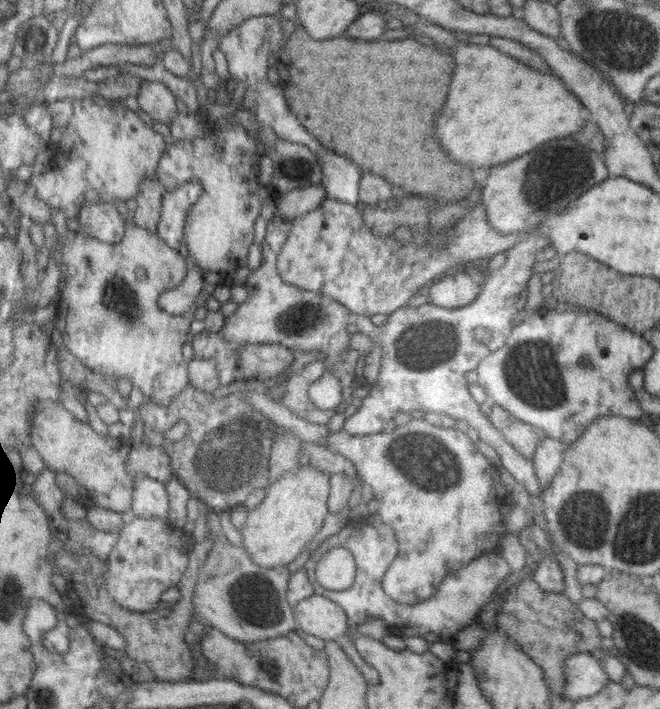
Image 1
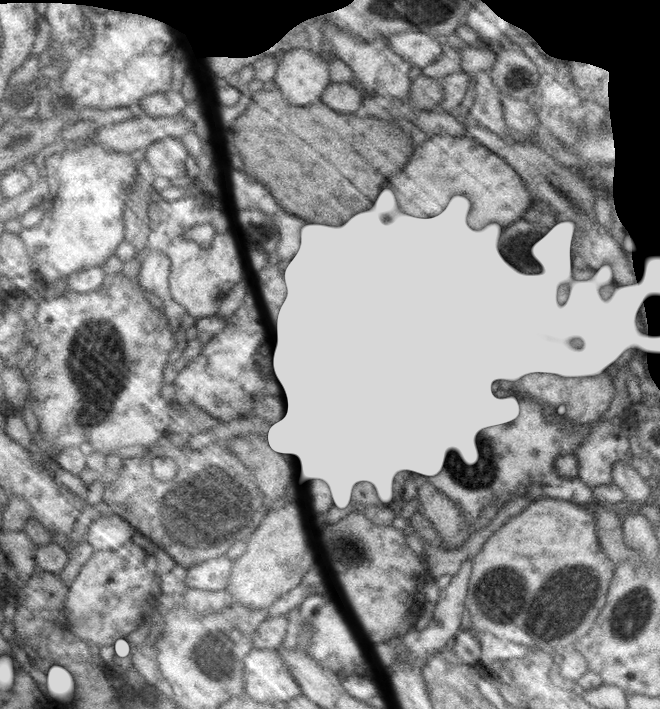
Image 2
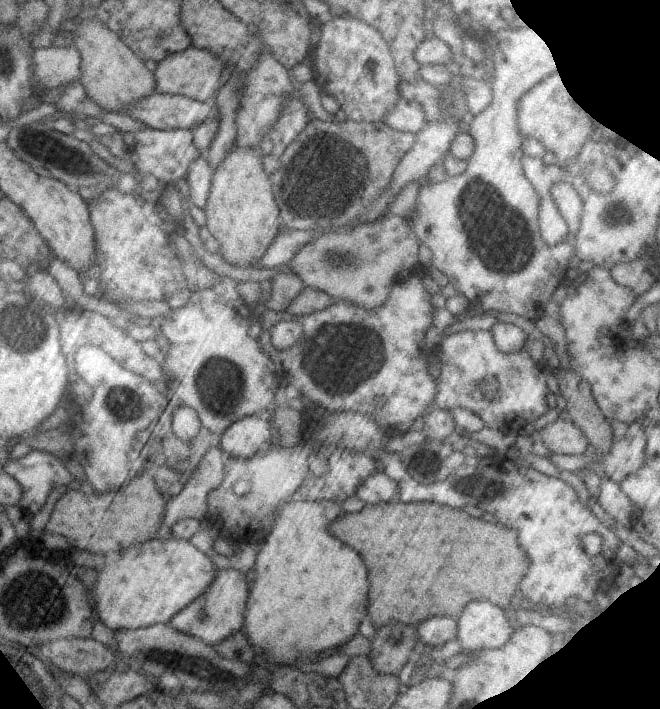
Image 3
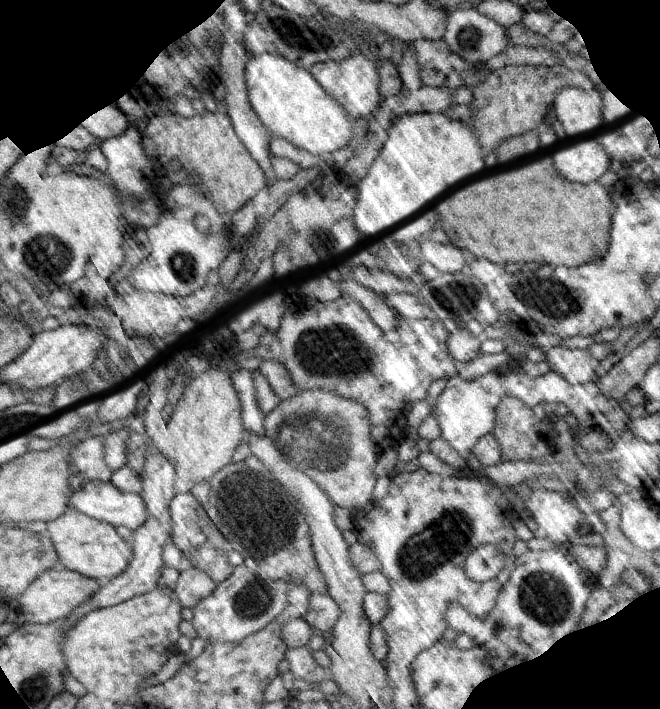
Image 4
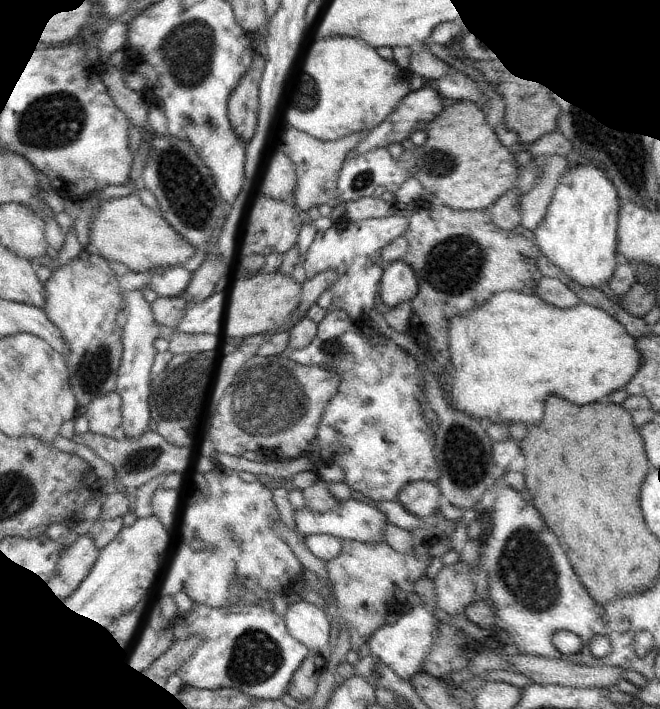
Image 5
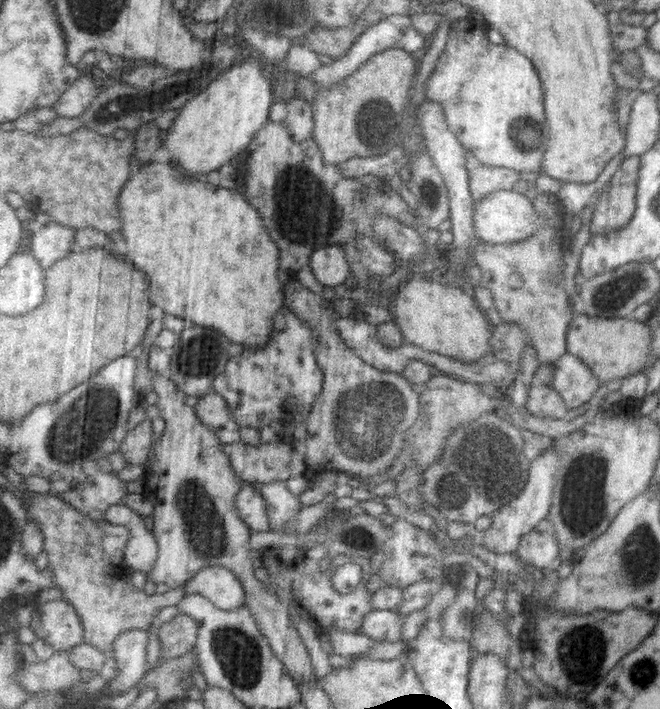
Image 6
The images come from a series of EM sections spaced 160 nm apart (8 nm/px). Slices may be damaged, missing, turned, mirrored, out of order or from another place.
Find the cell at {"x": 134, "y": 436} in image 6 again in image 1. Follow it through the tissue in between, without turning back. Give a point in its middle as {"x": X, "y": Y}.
{"x": 155, "y": 101}

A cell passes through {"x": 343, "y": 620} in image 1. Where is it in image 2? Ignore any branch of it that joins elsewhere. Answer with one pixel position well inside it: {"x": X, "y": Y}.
{"x": 266, "y": 681}

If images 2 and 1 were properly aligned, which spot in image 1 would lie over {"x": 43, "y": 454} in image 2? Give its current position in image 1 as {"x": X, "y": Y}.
{"x": 78, "y": 406}

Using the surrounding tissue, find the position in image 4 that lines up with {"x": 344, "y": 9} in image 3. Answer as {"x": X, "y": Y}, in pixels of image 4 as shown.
{"x": 196, "y": 655}

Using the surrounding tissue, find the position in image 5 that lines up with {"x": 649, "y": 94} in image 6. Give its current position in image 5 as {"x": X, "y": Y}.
{"x": 273, "y": 1}

